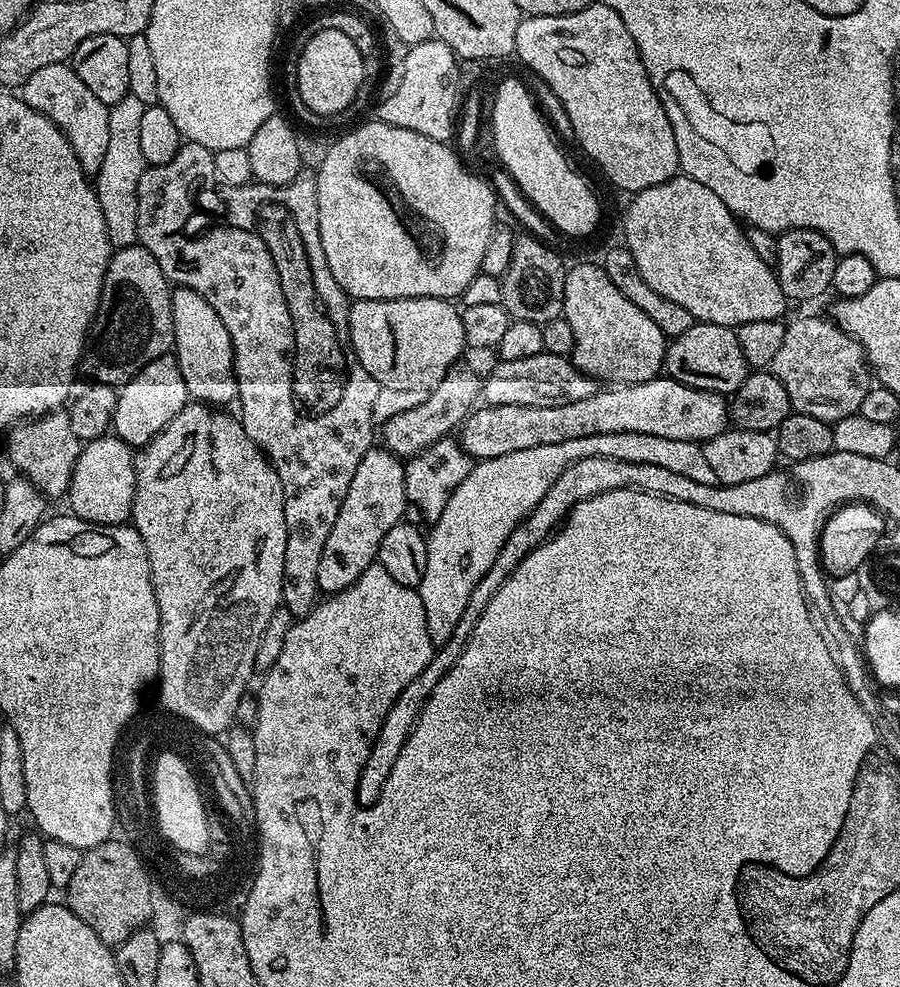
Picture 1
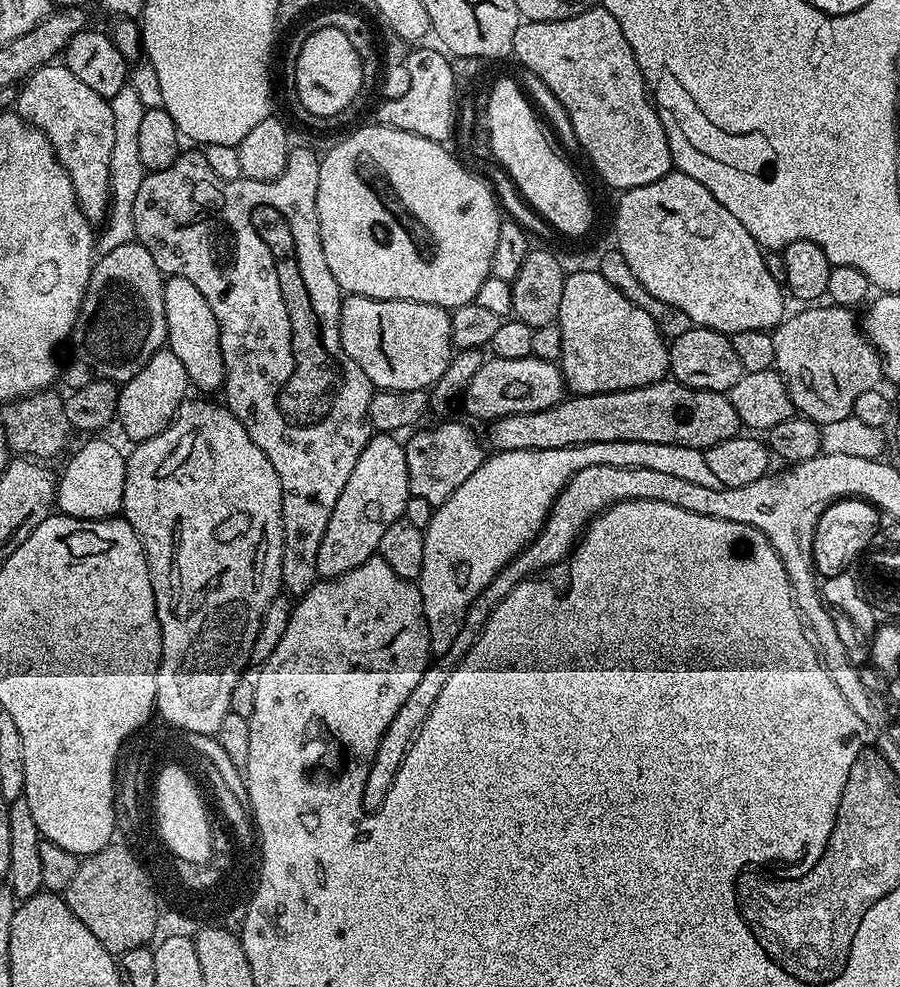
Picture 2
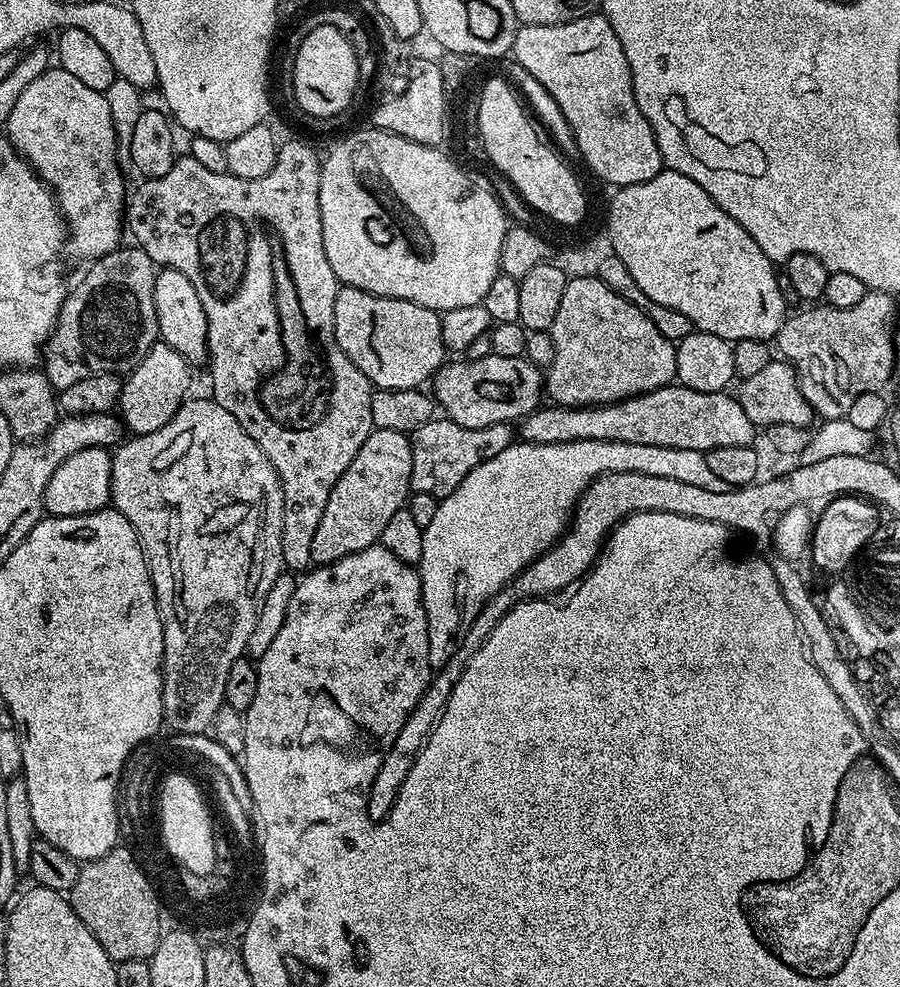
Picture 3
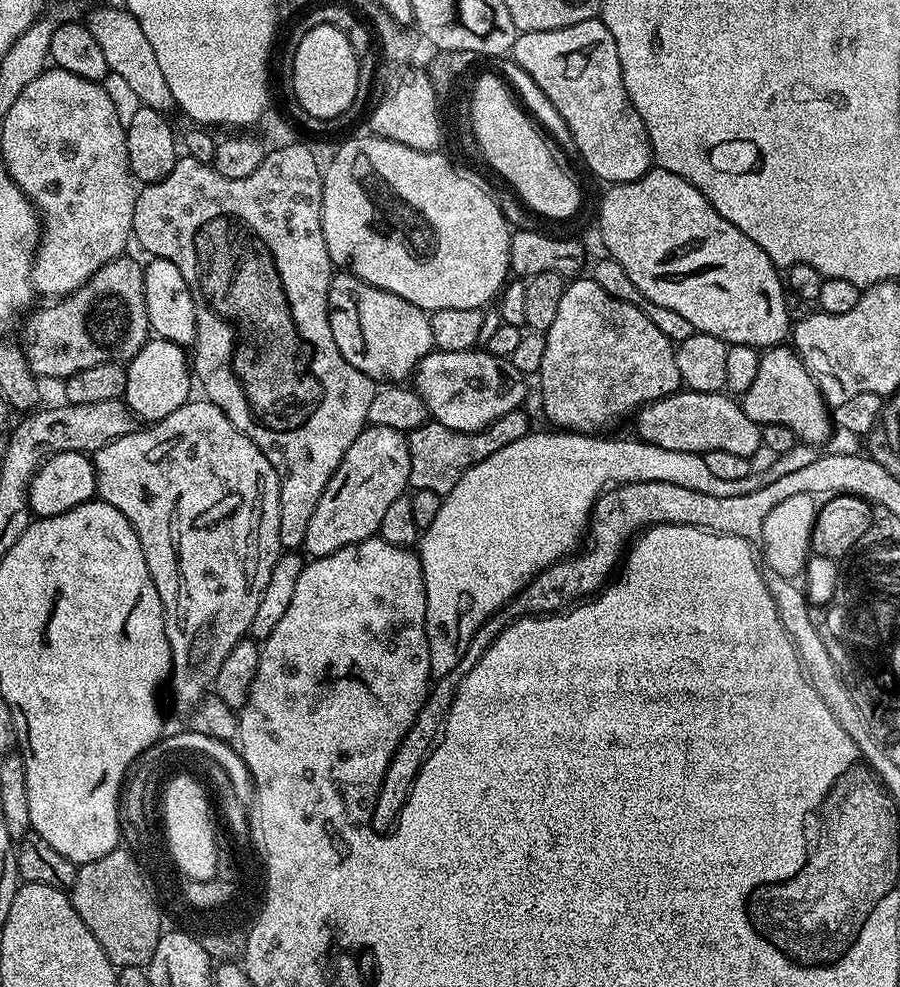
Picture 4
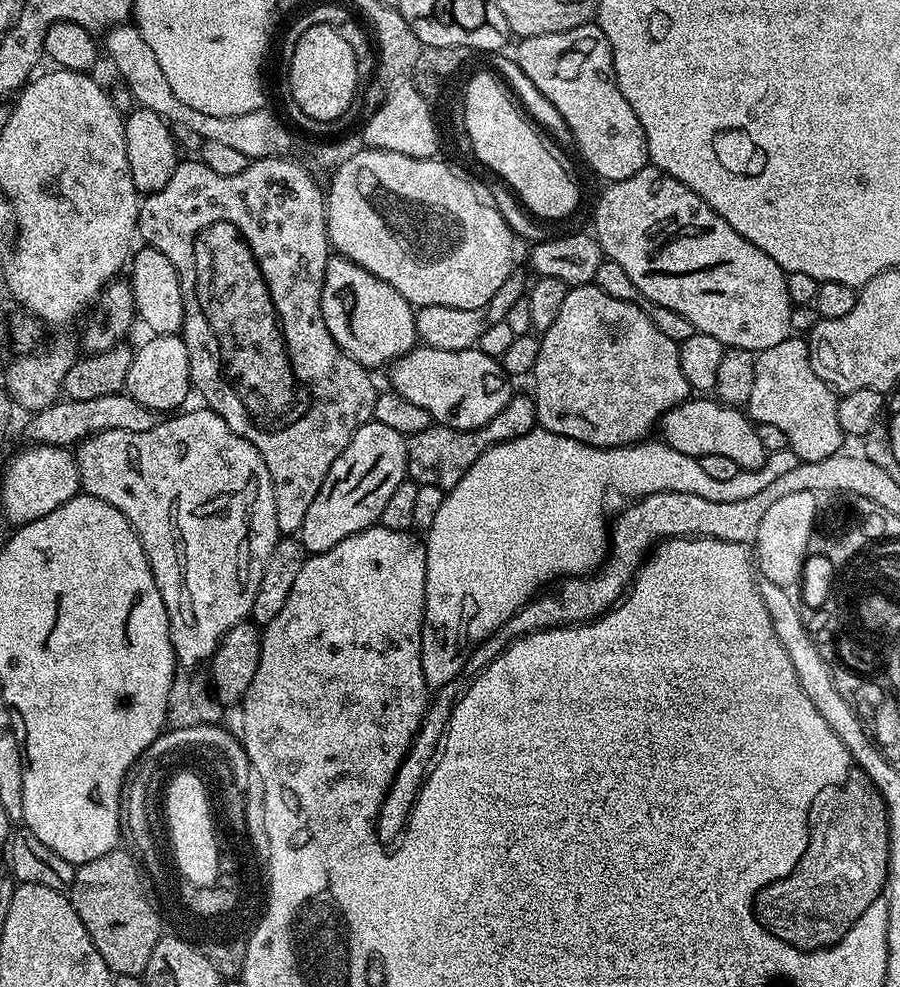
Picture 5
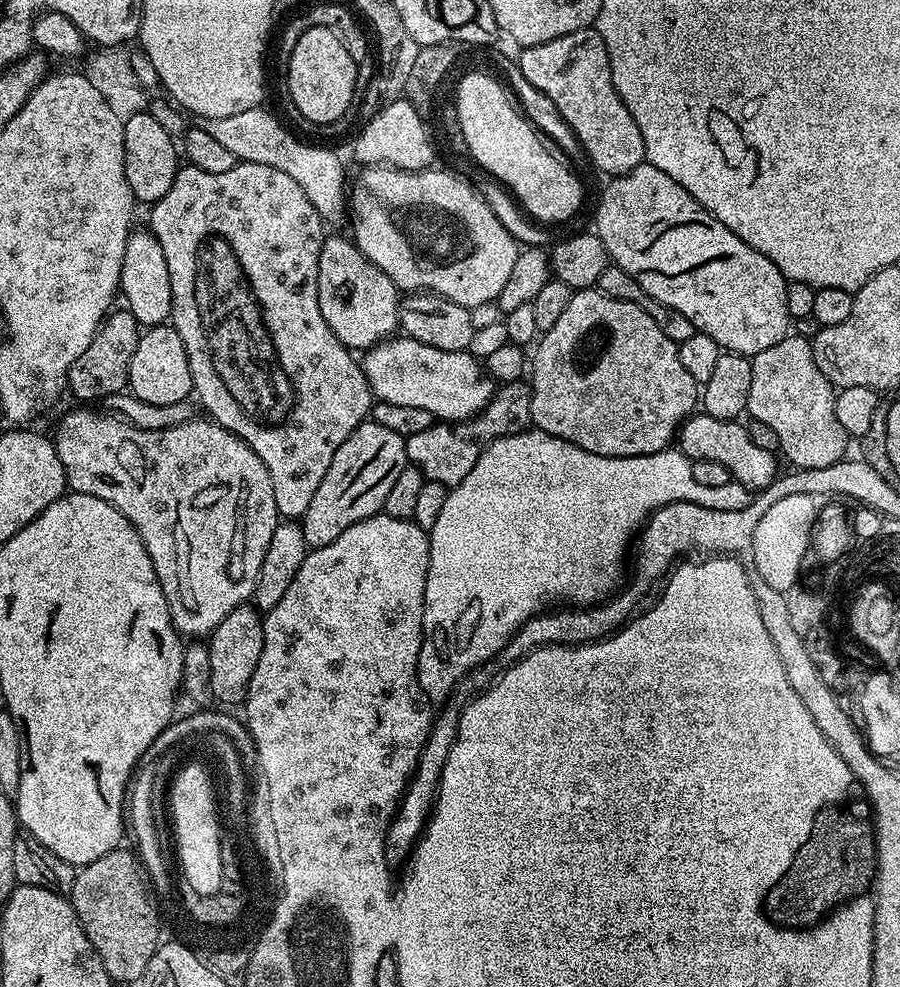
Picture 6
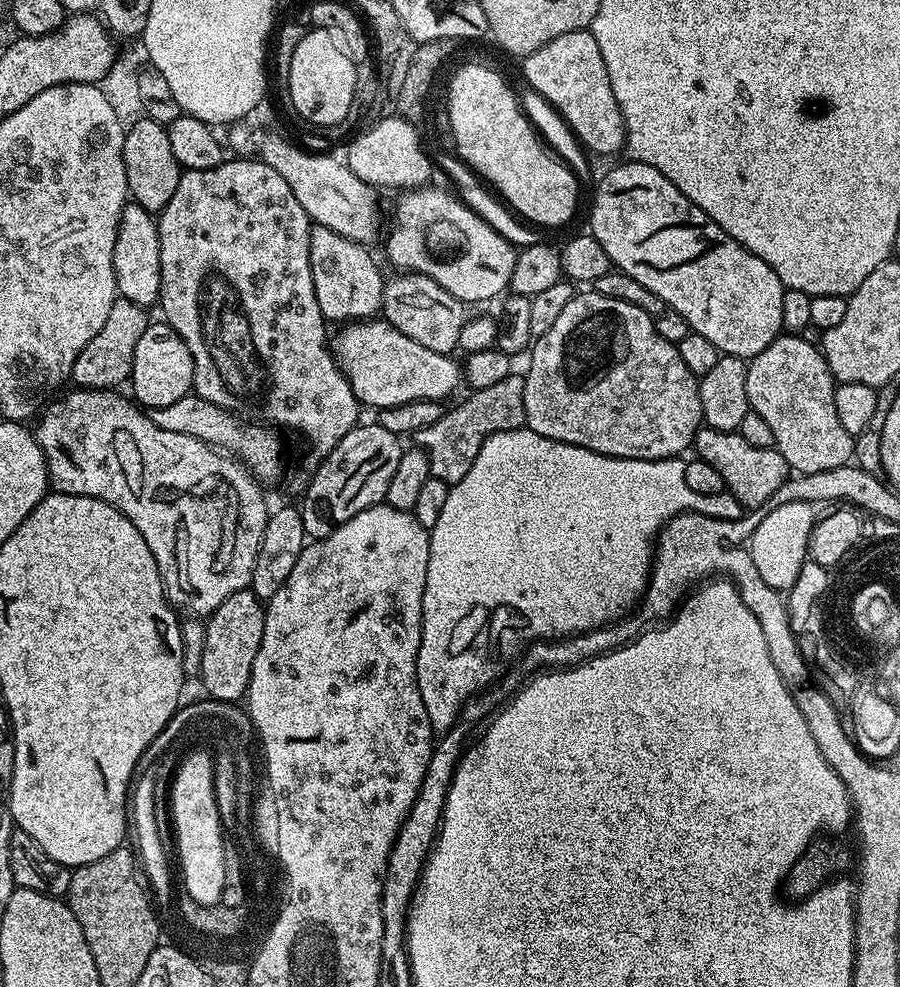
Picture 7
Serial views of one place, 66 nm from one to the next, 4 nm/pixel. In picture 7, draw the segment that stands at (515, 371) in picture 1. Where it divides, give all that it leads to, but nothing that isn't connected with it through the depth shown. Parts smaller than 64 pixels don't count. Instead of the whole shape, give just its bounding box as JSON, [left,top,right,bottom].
[330,318,462,410]

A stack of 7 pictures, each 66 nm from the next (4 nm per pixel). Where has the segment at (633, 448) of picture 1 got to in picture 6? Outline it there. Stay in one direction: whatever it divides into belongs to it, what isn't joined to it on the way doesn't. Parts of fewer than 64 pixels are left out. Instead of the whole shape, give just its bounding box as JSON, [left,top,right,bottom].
[418,430,708,702]

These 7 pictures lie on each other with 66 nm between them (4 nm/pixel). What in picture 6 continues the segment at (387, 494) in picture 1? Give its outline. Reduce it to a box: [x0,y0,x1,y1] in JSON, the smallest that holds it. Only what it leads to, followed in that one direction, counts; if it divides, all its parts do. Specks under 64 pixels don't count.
[302,422,408,549]

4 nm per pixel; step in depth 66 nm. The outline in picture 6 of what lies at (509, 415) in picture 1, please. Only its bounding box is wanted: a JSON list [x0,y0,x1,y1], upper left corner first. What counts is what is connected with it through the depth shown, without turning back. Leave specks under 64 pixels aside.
[678,414,777,490]

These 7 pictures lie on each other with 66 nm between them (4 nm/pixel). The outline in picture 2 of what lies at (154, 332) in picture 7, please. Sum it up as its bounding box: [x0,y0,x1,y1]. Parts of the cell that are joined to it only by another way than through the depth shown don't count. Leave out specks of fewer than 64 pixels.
[115,352,190,442]

